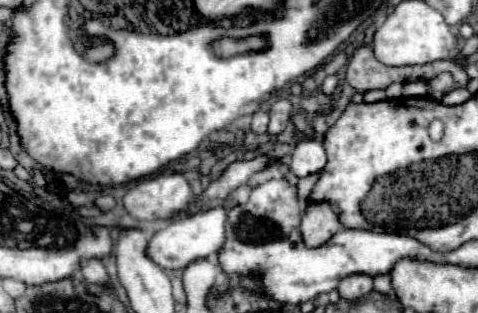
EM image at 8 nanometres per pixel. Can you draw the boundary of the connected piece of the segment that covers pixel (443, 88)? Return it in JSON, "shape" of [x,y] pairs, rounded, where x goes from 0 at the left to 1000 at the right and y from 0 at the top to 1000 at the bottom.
{"shape":[[[921,233],[916,246],[908,246],[908,252],[900,252],[900,310],[908,310],[908,316],[925,316],[937,291],[946,291],[950,284],[950,252],[946,252],[946,240],[941,233]]]}

